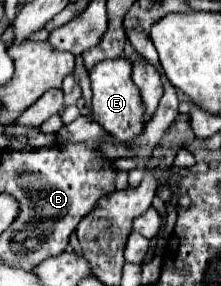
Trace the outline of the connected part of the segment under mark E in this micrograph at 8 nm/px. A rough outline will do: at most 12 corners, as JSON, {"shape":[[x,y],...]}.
{"shape":[[125,57],[89,69],[93,119],[117,141],[143,131]]}

